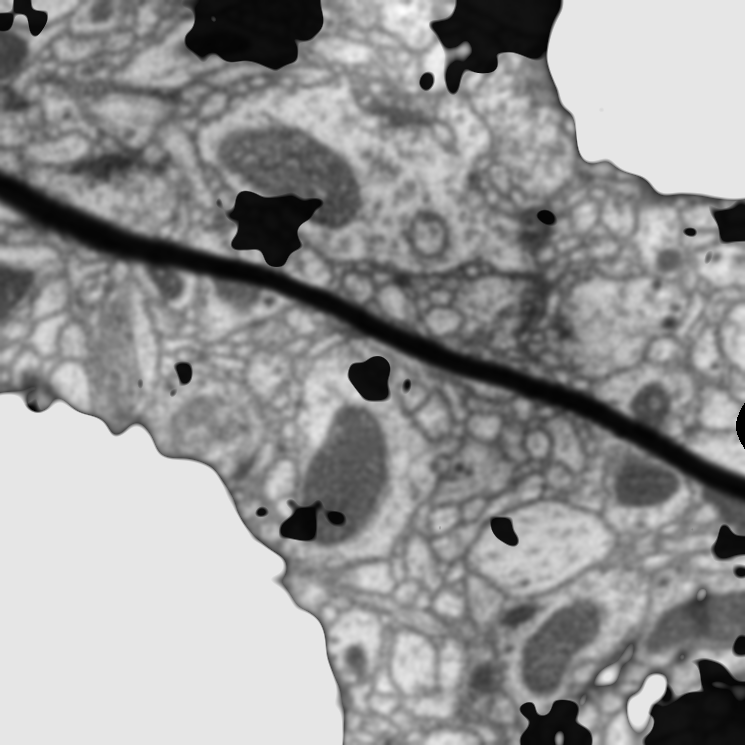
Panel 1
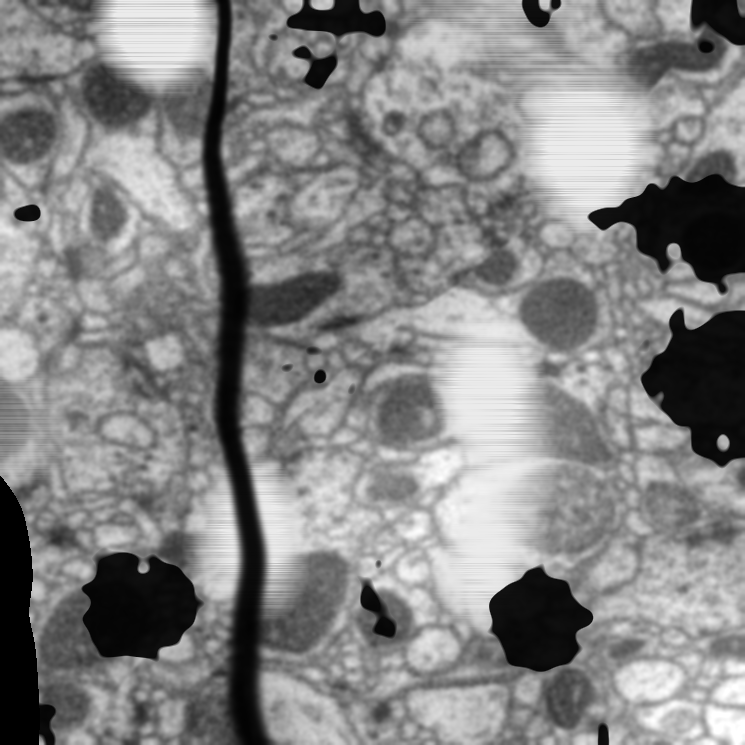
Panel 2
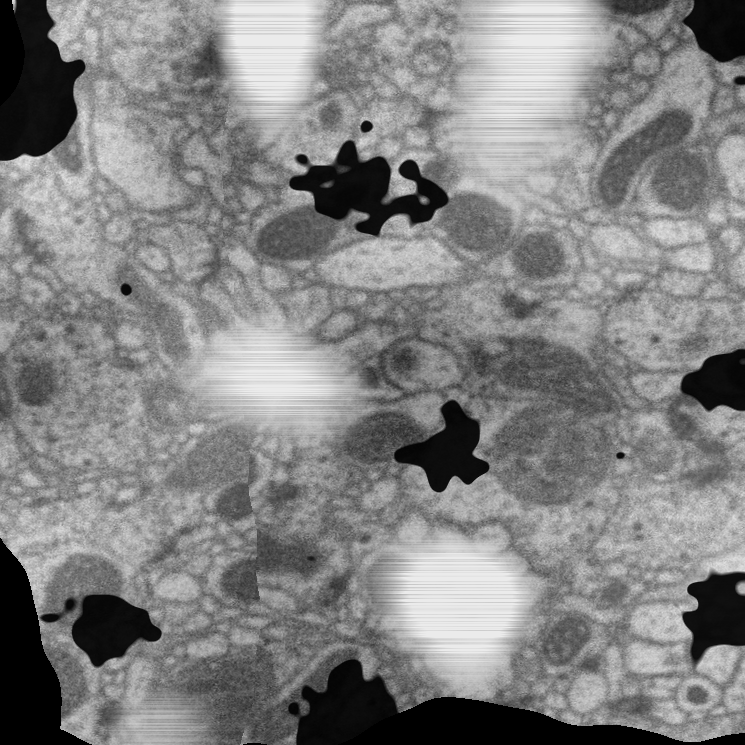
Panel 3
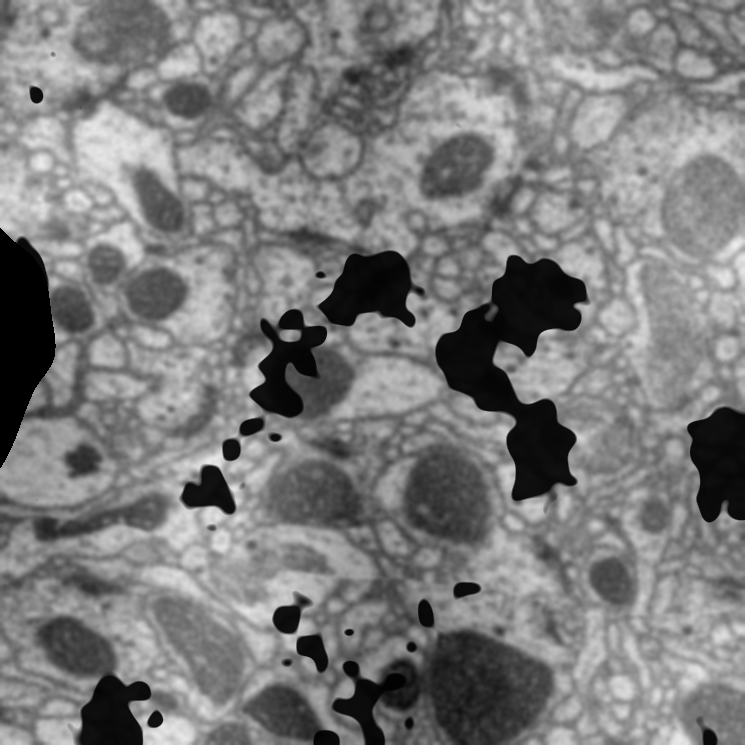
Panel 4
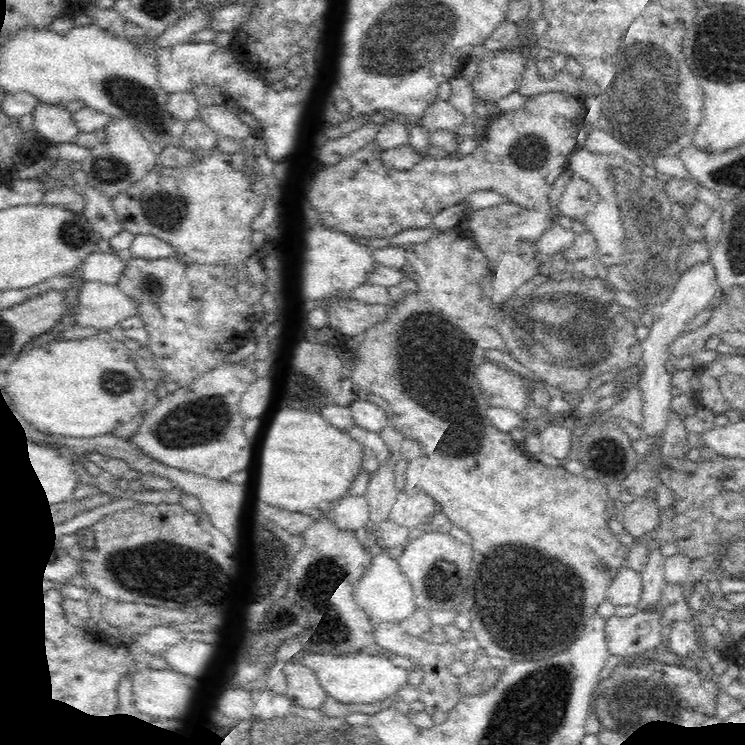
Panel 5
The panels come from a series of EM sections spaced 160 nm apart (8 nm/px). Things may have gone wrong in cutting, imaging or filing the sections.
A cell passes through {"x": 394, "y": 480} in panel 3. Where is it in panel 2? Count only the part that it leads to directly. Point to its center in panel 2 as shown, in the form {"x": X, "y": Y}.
{"x": 419, "y": 524}

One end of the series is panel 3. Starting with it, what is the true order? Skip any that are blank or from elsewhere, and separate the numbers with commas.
3, 2, 4, 5, 1

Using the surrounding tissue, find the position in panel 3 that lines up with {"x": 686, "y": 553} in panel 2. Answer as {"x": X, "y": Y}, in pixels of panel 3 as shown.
{"x": 679, "y": 498}

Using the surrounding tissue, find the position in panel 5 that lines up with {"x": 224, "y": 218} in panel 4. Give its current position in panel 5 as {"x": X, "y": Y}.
{"x": 236, "y": 123}

